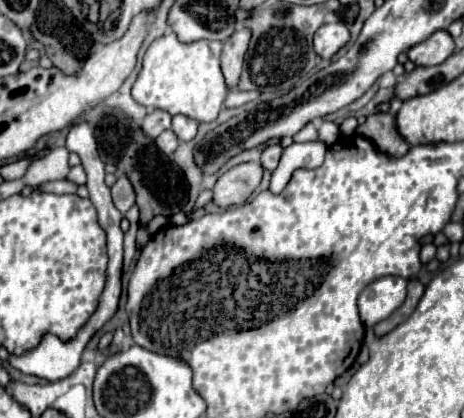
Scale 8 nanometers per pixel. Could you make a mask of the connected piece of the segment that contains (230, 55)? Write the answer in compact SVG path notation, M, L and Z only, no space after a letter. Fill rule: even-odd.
M239 29L229 37L229 41L223 43L223 55L221 55L221 69L227 81L227 87L233 89L239 85L241 69L243 69L243 57L247 51L251 31L249 29Z

